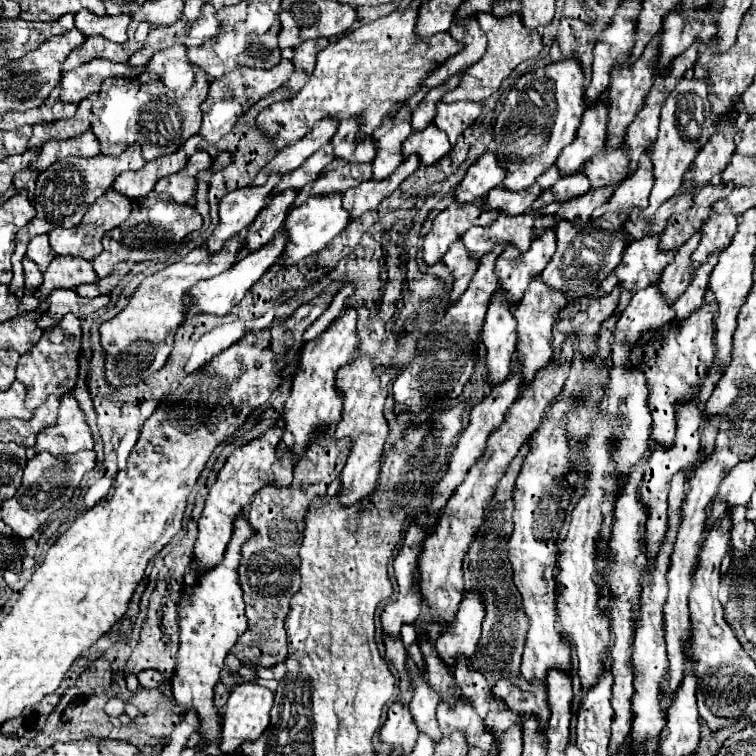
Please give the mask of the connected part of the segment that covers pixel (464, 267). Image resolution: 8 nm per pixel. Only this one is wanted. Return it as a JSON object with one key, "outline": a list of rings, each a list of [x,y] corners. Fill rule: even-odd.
{"outline":[[[461,238],[451,244],[451,248],[449,248],[447,254],[443,256],[443,260],[445,260],[445,264],[447,264],[447,266],[453,270],[453,274],[455,274],[455,278],[453,278],[453,288],[451,288],[451,298],[449,298],[449,300],[453,302],[453,300],[457,300],[457,298],[467,290],[469,280],[473,278],[479,262],[477,262],[475,258],[471,258],[471,254],[469,254],[469,250],[465,248],[465,244],[463,244]]]}

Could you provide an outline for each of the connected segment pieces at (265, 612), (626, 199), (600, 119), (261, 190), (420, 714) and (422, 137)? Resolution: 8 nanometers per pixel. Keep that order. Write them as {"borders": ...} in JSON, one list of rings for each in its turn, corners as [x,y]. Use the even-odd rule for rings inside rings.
{"borders":[[[[319,432],[317,440],[309,444],[307,452],[299,458],[289,488],[275,488],[275,484],[267,484],[255,494],[249,510],[249,520],[257,530],[257,536],[243,546],[243,564],[239,566],[249,628],[231,650],[241,662],[253,660],[255,664],[271,668],[287,658],[287,634],[283,624],[289,612],[289,600],[299,580],[297,550],[303,540],[303,518],[311,500],[315,496],[325,496],[327,486],[339,478],[349,450],[349,438],[337,440],[331,432]]],[[[651,148],[643,152],[639,158],[639,166],[633,174],[629,174],[613,192],[611,200],[597,208],[593,212],[593,218],[599,218],[601,214],[609,210],[631,210],[635,206],[645,208],[649,204],[649,192],[653,188],[655,176],[653,176],[653,162],[651,162]]],[[[603,96],[601,100],[585,108],[575,140],[567,148],[563,148],[557,160],[563,176],[567,172],[575,172],[575,168],[583,168],[585,162],[595,154],[595,148],[603,148],[603,144],[607,142],[607,114],[609,106],[603,102]]],[[[269,176],[269,180],[263,186],[239,188],[223,196],[223,200],[219,202],[219,224],[205,242],[209,254],[219,252],[219,248],[223,248],[223,244],[229,238],[241,234],[255,220],[255,216],[267,204],[267,196],[277,186],[277,182],[279,176]]],[[[413,670],[413,700],[409,704],[409,710],[413,714],[417,730],[421,734],[427,734],[435,744],[439,744],[443,738],[435,720],[437,704],[439,704],[439,698],[435,696],[435,692],[429,690],[425,676]]],[[[435,126],[425,128],[423,132],[413,132],[403,142],[403,158],[417,154],[421,168],[435,164],[445,154],[449,154],[449,150],[451,150],[451,144],[449,144],[447,136],[443,136],[443,132],[439,132],[439,128],[435,128]]]]}

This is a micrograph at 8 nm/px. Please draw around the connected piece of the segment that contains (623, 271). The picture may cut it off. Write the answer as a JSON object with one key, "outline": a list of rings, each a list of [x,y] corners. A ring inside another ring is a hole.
{"outline":[[[651,234],[641,240],[633,240],[625,248],[621,264],[601,282],[595,296],[609,294],[617,280],[631,292],[645,288],[647,284],[655,284],[661,278],[663,268],[675,258],[673,250],[659,248],[659,238],[659,234]]]}

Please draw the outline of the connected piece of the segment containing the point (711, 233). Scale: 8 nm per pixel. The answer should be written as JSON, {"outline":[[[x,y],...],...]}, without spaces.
{"outline":[[[723,214],[723,216],[709,216],[703,224],[703,236],[693,252],[693,268],[699,268],[703,260],[707,260],[709,252],[723,250],[733,234],[737,232],[737,216],[733,214]]]}

